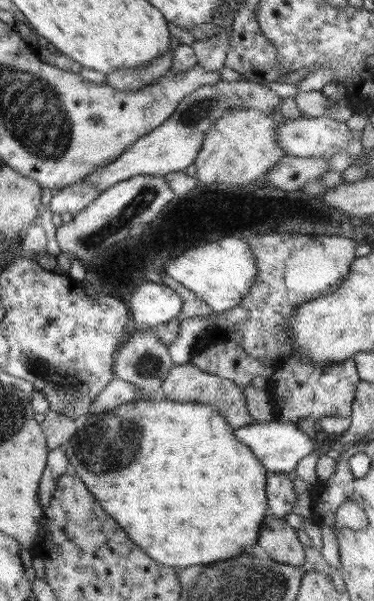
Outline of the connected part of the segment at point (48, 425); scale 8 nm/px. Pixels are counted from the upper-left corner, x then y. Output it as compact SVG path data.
M52 410L47 411L44 415L45 420L40 424L40 427L46 436L46 447L49 451L65 446L66 442L86 420L85 415L75 419Z

